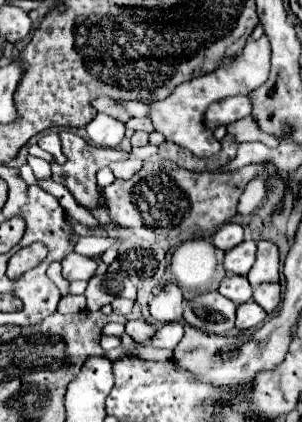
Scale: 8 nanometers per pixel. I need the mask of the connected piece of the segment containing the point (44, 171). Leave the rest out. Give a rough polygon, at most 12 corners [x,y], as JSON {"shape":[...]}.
{"shape":[[28,156],[36,178],[50,178],[50,164]]}

